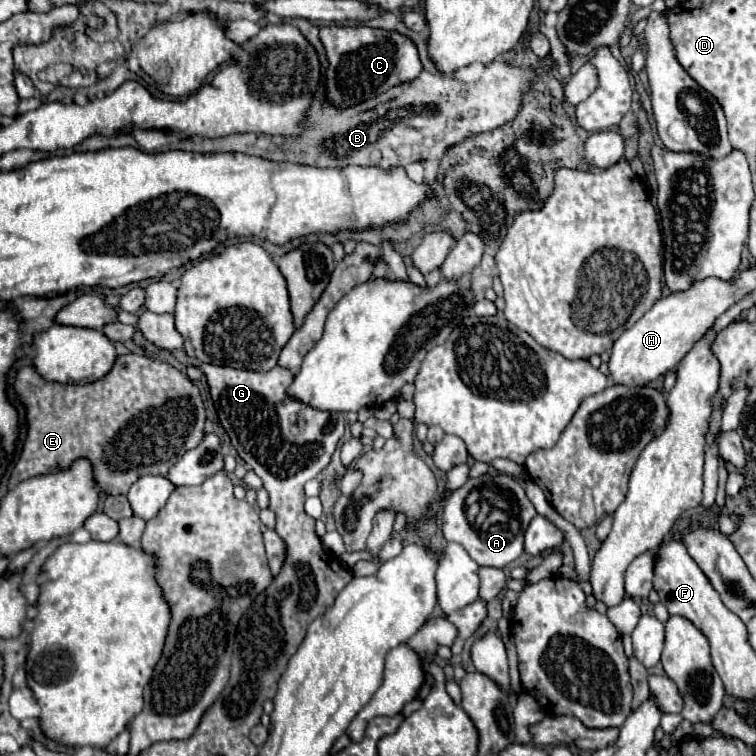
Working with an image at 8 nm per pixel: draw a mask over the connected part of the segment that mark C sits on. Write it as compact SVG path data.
M324 26L320 28L320 40L328 56L328 98L340 108L374 98L400 82L414 80L422 70L416 44L396 30L368 26Z

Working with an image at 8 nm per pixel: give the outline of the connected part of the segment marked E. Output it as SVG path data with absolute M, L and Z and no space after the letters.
M118 356L114 368L104 378L82 386L44 380L34 366L24 366L16 374L14 388L26 404L28 438L24 440L20 460L10 476L10 486L50 470L64 470L72 464L72 460L86 456L94 462L96 482L106 494L126 494L140 476L166 474L184 456L184 452L196 448L196 444L204 438L206 410L196 384L168 362L152 360L148 356Z

